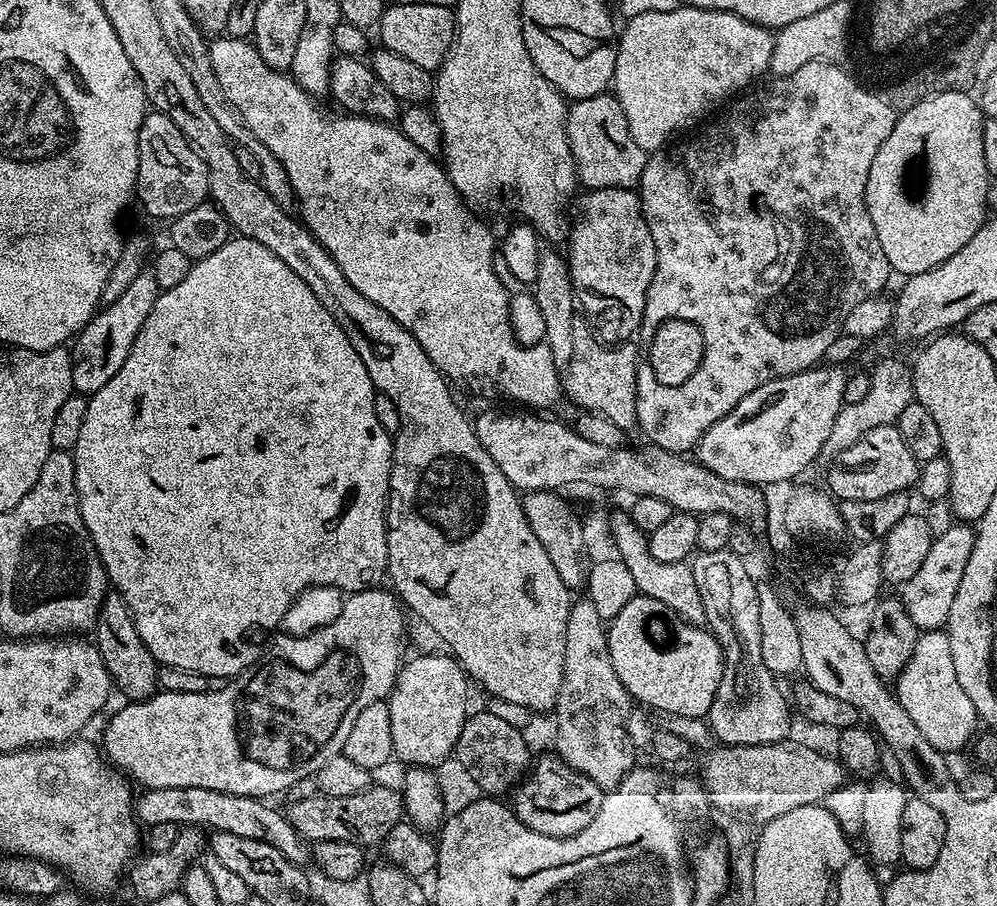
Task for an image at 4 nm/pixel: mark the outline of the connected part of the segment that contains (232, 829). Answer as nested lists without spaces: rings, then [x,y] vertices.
[[[202,787],[147,789],[140,795],[134,804],[134,815],[137,821],[145,827],[149,828],[163,822],[170,822],[177,826],[205,826],[206,824],[213,831],[266,841],[295,864],[305,865],[309,859],[310,854],[303,839],[294,831],[287,817],[281,811],[279,813],[268,806],[269,803],[259,797],[226,794],[224,791]]]

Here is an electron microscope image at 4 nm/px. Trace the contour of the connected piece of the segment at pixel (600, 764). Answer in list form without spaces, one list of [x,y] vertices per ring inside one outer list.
[[[582,596],[578,601],[575,599],[569,605],[564,682],[559,688],[554,709],[554,715],[556,715],[556,748],[554,750],[572,769],[586,774],[605,790],[616,788],[632,771],[636,762],[634,761],[636,752],[627,727],[626,704],[629,702],[629,694],[622,686],[610,658],[606,622],[598,615],[593,602],[587,596]]]

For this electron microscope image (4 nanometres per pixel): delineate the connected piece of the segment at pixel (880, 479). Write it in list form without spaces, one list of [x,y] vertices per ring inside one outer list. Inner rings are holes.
[[[883,424],[867,432],[860,440],[855,440],[849,448],[844,448],[835,457],[836,465],[828,476],[827,487],[837,501],[841,500],[881,500],[895,492],[908,492],[918,480],[918,462],[906,446],[902,434],[896,429],[895,424]]]

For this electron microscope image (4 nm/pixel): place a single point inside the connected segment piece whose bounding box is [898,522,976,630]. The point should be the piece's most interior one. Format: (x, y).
(927, 598)

